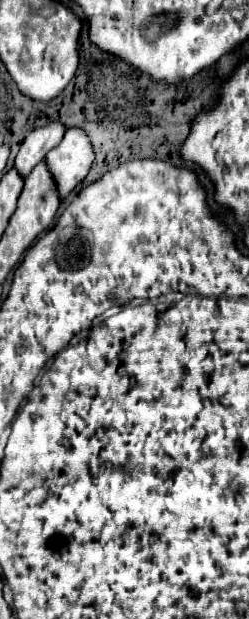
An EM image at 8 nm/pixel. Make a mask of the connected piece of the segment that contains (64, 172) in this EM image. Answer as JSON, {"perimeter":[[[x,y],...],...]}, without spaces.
{"perimeter":[[[81,129],[65,131],[61,143],[45,157],[49,173],[57,185],[59,199],[65,199],[87,177],[95,159],[89,137]]]}

